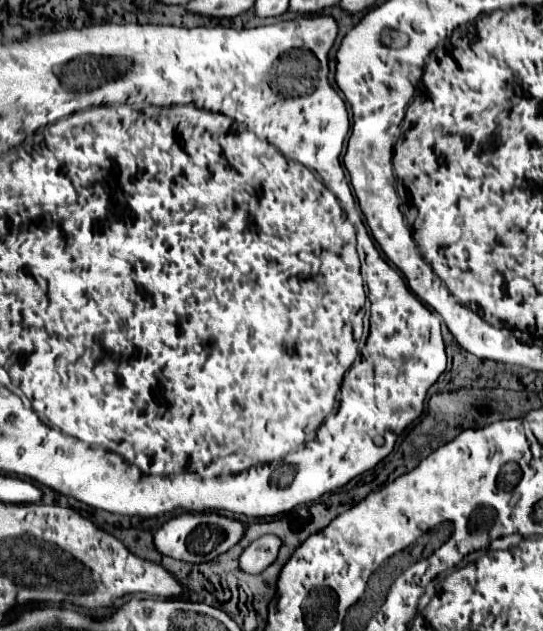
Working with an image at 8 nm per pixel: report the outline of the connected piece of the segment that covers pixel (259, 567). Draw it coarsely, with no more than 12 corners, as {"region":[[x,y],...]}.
{"region":[[264,535],[238,559],[240,571],[262,573],[274,563],[280,539]]}

